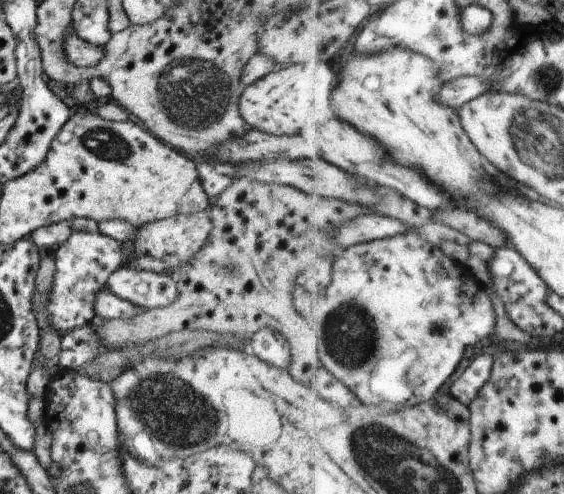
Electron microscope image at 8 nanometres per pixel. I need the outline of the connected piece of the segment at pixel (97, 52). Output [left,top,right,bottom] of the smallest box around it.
[62,22,103,67]

